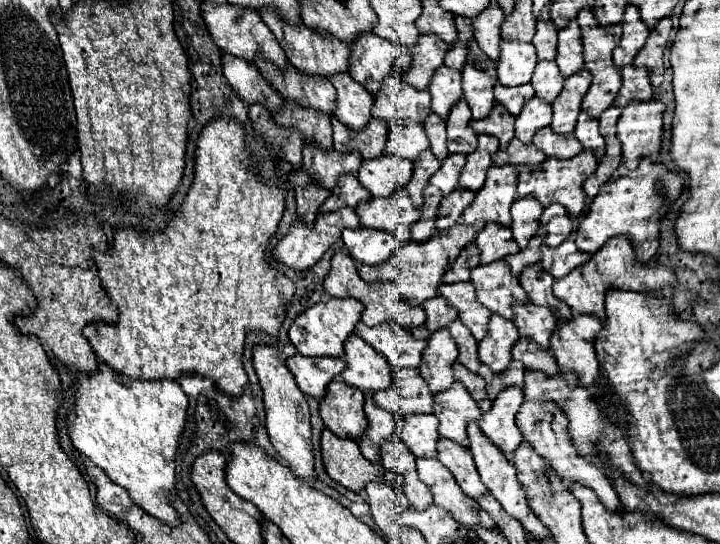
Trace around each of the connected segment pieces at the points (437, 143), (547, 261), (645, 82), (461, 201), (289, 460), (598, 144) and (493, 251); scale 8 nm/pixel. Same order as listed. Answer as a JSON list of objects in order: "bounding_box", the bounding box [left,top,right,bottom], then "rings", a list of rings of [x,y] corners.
[{"bounding_box":[425,113,449,161],"rings":[[[431,113],[427,119],[425,119],[425,131],[427,131],[427,137],[431,141],[431,151],[435,153],[435,157],[439,161],[443,161],[449,151],[447,151],[447,135],[445,135],[445,121],[441,121],[441,117],[437,117],[437,113]]]},{"bounding_box":[541,239,591,279],"rings":[[[565,239],[563,245],[557,249],[549,249],[547,245],[543,245],[541,253],[543,253],[543,257],[541,257],[543,269],[549,271],[555,279],[565,277],[569,271],[573,271],[575,267],[579,267],[591,259],[589,253],[585,255],[585,251],[577,249],[573,239]]]},{"bounding_box":[613,65,653,107],"rings":[[[625,65],[625,69],[621,69],[621,77],[623,77],[623,85],[613,101],[615,107],[625,107],[631,99],[649,101],[653,97],[653,87],[649,83],[647,69]]]},{"bounding_box":[437,189,475,229],"rings":[[[453,189],[453,193],[449,193],[449,197],[443,197],[439,211],[437,211],[437,229],[447,229],[453,223],[457,223],[465,211],[465,207],[469,207],[469,203],[473,201],[475,193],[469,193],[469,189]]]},{"bounding_box":[253,343,315,483],"rings":[[[287,343],[285,347],[273,347],[273,345],[257,345],[253,349],[253,367],[259,377],[261,389],[263,389],[263,401],[265,401],[265,413],[267,413],[267,433],[281,455],[281,461],[301,479],[307,479],[309,483],[315,477],[313,471],[313,447],[311,447],[311,425],[309,425],[309,405],[301,389],[297,387],[291,371],[287,369],[285,361],[287,357],[293,357],[297,353],[293,343]]]},{"bounding_box":[575,111,605,151],"rings":[[[585,111],[579,113],[577,127],[575,127],[575,137],[581,141],[583,149],[599,151],[599,149],[605,147],[605,141],[599,133],[599,121],[595,117],[589,117]]]},{"bounding_box":[475,223,519,265],"rings":[[[487,223],[475,241],[477,241],[477,247],[481,251],[481,263],[483,265],[505,259],[507,255],[513,255],[519,251],[517,243],[513,241],[511,229],[503,227],[503,225]]]}]

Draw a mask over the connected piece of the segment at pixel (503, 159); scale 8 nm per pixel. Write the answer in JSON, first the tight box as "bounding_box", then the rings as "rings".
{"bounding_box":[493,137,545,165],"rings":[[[517,137],[509,143],[509,147],[505,151],[497,151],[493,155],[493,163],[497,165],[539,165],[545,161],[545,153],[541,153],[541,149],[537,149],[533,143],[525,145],[521,141],[517,141]]]}

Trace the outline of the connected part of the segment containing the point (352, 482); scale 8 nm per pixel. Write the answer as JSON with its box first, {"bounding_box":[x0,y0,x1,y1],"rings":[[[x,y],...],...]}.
{"bounding_box":[321,429,385,491],"rings":[[[329,429],[321,431],[321,455],[327,475],[351,491],[361,491],[371,481],[385,481],[381,463],[365,461],[357,441],[341,439]]]}

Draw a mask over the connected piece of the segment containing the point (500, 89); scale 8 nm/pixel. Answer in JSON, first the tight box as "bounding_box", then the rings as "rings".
{"bounding_box":[495,81,535,115],"rings":[[[499,81],[495,85],[495,99],[499,103],[503,103],[509,109],[511,115],[519,115],[525,101],[529,101],[533,95],[535,93],[533,93],[531,85],[519,85],[519,87],[513,87],[513,89],[505,89],[505,85],[501,85]]]}

